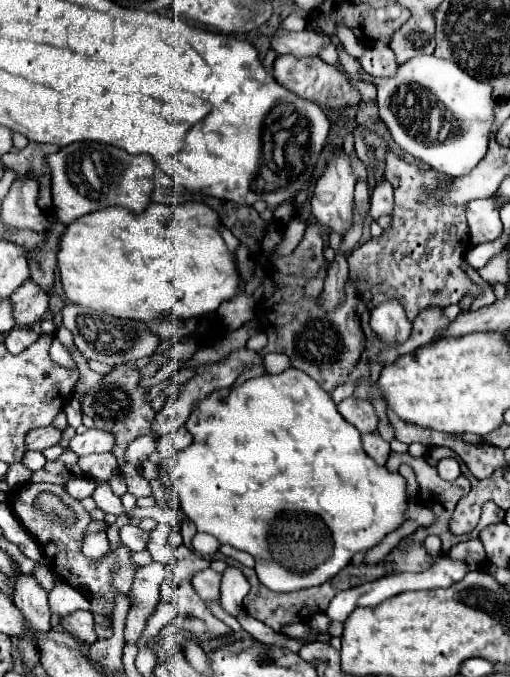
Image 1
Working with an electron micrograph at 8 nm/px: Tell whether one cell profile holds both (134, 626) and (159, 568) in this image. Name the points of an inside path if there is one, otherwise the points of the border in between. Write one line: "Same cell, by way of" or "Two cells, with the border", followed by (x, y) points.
Same cell, by way of (150, 595)

